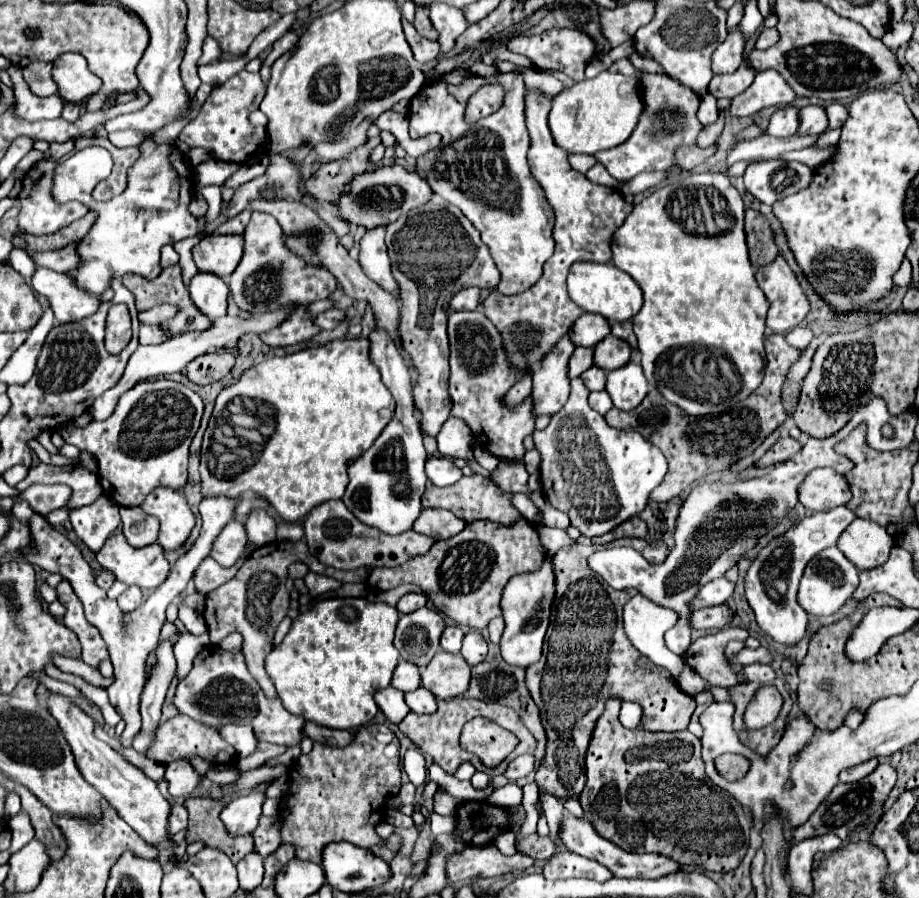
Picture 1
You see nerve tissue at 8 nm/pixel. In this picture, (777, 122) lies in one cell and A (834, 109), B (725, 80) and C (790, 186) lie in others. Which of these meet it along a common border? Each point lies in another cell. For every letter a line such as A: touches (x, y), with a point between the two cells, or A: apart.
A: apart
B: apart
C: apart

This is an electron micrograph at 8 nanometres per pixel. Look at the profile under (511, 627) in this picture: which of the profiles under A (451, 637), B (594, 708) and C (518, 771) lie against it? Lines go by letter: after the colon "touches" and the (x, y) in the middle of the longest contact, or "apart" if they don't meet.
A: apart
B: touches (549, 615)
C: apart

